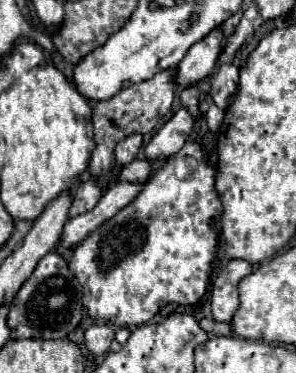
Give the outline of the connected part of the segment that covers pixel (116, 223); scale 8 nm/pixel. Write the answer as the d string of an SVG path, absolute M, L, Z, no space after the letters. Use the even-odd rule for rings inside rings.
M187 141L181 151L169 157L165 165L147 179L141 193L129 205L117 211L117 215L107 219L75 247L69 269L83 285L83 305L91 319L133 327L147 323L167 303L197 305L203 299L217 253L217 233L211 231L209 221L215 215L221 215L221 201L213 183L215 169L203 161L199 143Z

